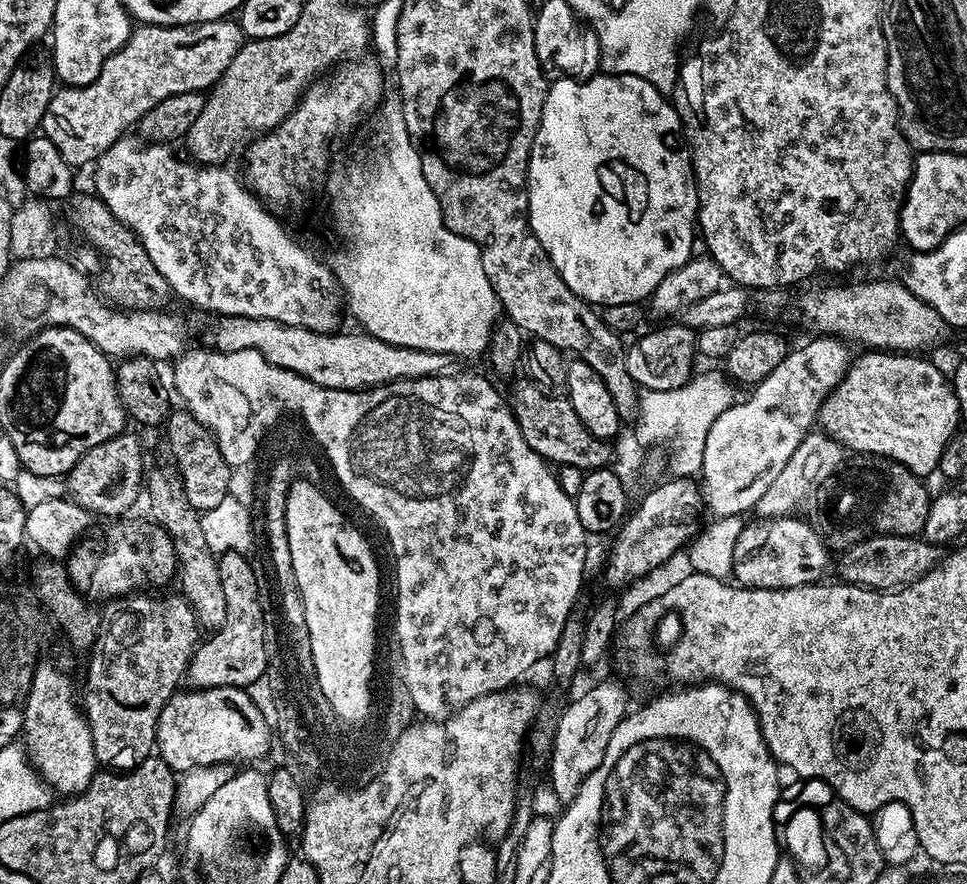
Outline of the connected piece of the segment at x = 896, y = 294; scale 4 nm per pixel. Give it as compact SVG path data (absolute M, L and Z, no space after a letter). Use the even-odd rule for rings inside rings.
M872 280L848 286L826 288L820 292L804 295L799 304L803 322L817 335L828 335L854 344L860 342L865 347L879 351L894 351L898 354L914 354L941 345L948 326L937 311L928 303L922 302L905 285L896 280Z

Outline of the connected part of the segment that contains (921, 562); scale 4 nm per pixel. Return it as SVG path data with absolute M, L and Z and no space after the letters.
M881 536L862 538L835 557L834 572L846 584L857 584L859 588L877 590L895 590L912 584L922 578L931 568L936 567L942 559L942 548L939 544L929 544L920 536Z

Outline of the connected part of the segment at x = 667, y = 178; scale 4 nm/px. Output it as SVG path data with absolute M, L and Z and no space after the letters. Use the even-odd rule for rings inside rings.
M597 74L588 80L577 78L556 78L549 83L544 94L542 118L532 139L528 159L528 221L532 233L542 242L550 262L558 270L562 282L574 290L582 299L593 306L609 304L640 304L651 297L652 291L674 270L692 259L690 244L698 228L698 205L696 202L696 176L692 173L692 153L686 143L685 131L681 127L676 105L650 82L637 76Z

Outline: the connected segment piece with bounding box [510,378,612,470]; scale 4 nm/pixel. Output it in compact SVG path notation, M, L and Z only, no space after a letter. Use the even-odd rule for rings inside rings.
M527 378L515 381L510 395L512 417L518 422L518 430L522 430L522 438L526 438L529 446L553 465L578 466L585 470L595 470L605 467L612 456L612 450L607 440L599 440L574 414L574 406L567 398L550 396L547 392L533 384Z

